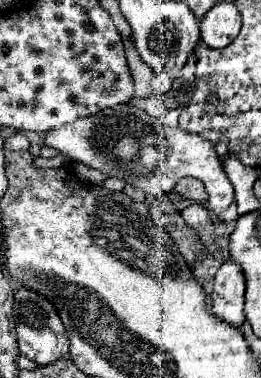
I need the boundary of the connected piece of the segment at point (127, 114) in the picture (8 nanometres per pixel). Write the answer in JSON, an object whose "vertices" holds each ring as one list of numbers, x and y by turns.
{"vertices":[[132,103,104,109,94,117,76,119,56,131,46,131,44,145,58,149,62,155,76,163,98,169,108,177,120,177,136,189,158,199,162,197,162,191,166,193,172,189,178,179,196,177,206,185,208,209,216,215,226,211,236,197,234,187,226,177,214,147,208,141,152,121,144,109,136,109]]}

